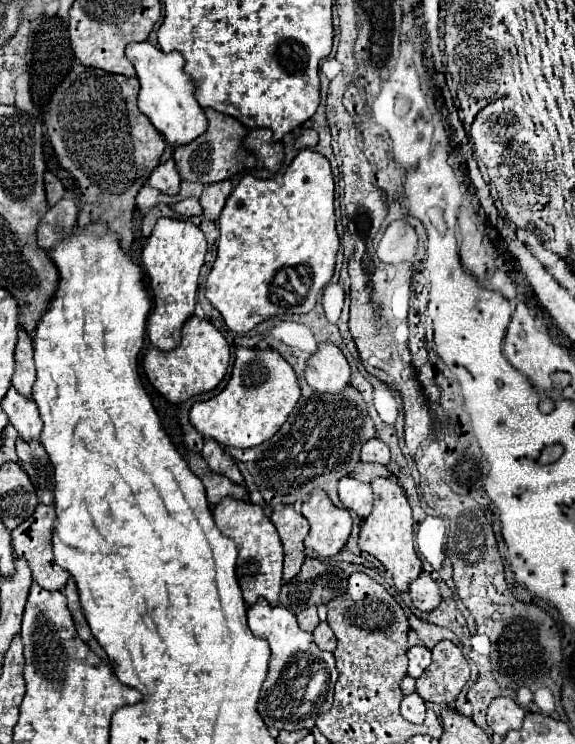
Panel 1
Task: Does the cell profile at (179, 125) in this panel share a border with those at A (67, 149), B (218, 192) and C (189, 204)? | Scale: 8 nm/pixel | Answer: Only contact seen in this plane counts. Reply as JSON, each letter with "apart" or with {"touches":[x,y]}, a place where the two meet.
{"A":{"touches":[147,116]},"B":"apart","C":"apart"}

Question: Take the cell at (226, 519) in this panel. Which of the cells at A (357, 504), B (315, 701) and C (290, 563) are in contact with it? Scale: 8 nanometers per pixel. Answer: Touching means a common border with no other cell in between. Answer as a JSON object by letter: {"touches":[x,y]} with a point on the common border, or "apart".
{"A":"apart","B":{"touches":[266,600]},"C":{"touches":[282,546]}}

